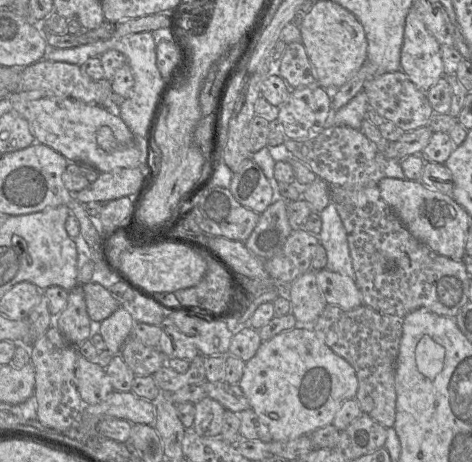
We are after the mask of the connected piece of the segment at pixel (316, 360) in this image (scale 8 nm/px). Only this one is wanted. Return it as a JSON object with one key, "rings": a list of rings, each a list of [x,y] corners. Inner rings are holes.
{"rings":[[[297,321],[294,328],[261,342],[256,354],[245,362],[244,373],[238,385],[250,408],[268,427],[272,440],[288,442],[332,424],[343,402],[356,397],[358,379],[353,366],[333,352],[316,335],[312,326]]]}

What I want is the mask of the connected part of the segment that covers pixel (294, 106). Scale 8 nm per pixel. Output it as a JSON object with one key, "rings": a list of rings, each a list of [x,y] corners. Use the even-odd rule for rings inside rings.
{"rings":[[[316,84],[290,90],[288,99],[278,107],[278,121],[286,139],[307,140],[317,136],[330,123],[331,98],[323,87]]]}

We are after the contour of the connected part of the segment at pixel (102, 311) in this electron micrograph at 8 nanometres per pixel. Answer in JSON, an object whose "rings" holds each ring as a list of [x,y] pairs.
{"rings":[[[97,282],[84,284],[82,290],[91,321],[102,322],[120,307],[109,290]]]}

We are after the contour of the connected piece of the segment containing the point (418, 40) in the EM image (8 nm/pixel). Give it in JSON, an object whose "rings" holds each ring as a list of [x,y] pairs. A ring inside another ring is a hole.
{"rings":[[[412,7],[405,19],[400,64],[410,81],[425,93],[444,76],[441,45]]]}

